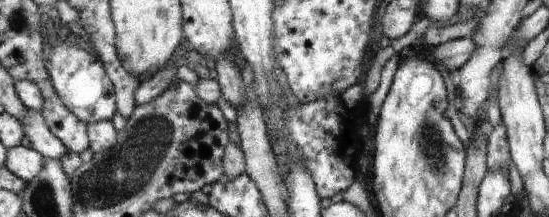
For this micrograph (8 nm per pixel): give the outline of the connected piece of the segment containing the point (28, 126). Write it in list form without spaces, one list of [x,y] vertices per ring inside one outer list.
[[[27,109],[20,118],[20,122],[24,133],[29,138],[29,142],[31,142],[31,146],[36,151],[39,151],[44,159],[60,161],[67,148],[49,130],[43,115],[39,111]]]

